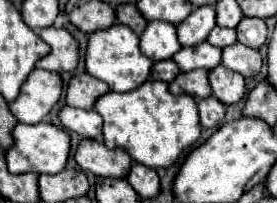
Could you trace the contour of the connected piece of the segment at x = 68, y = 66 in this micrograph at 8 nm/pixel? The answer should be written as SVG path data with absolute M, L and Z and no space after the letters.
M51 26L51 28L43 28L39 36L51 46L51 52L47 56L39 58L35 68L63 74L63 72L71 72L77 66L79 44L69 30Z

